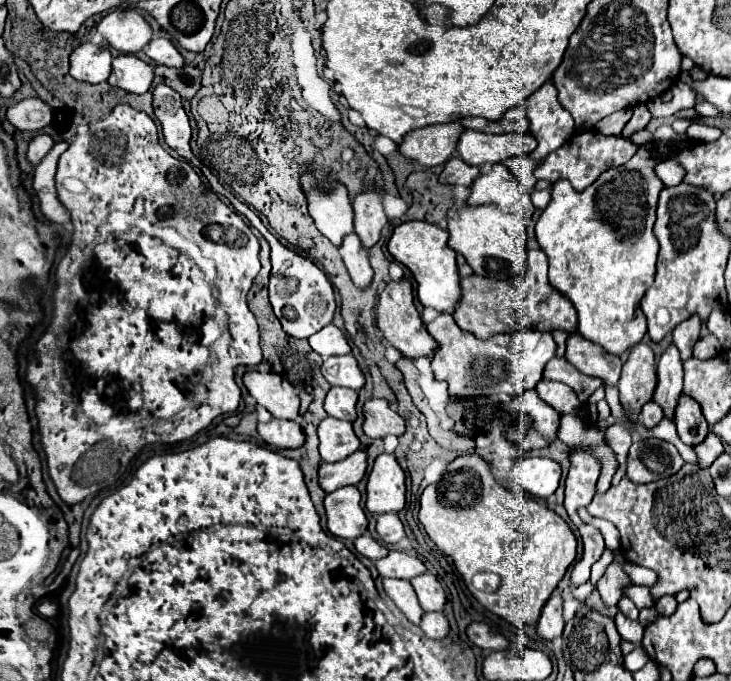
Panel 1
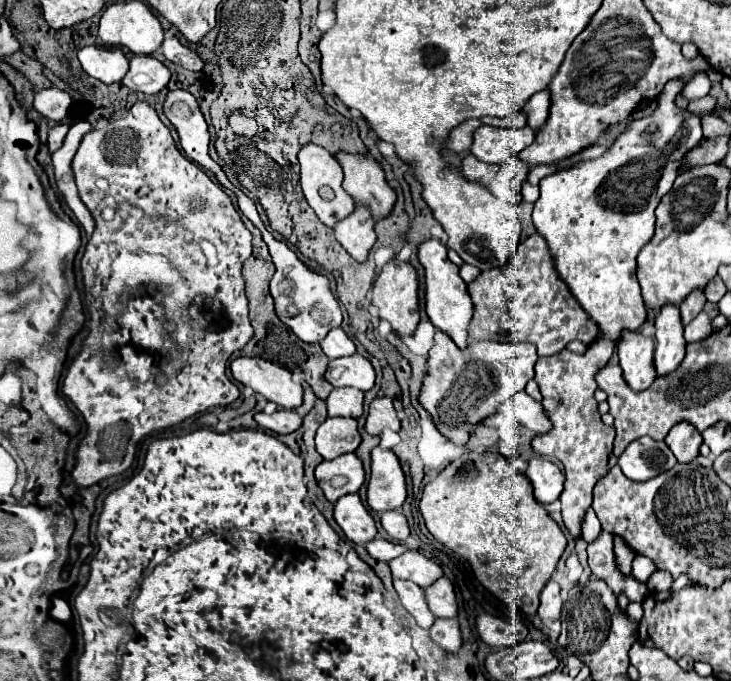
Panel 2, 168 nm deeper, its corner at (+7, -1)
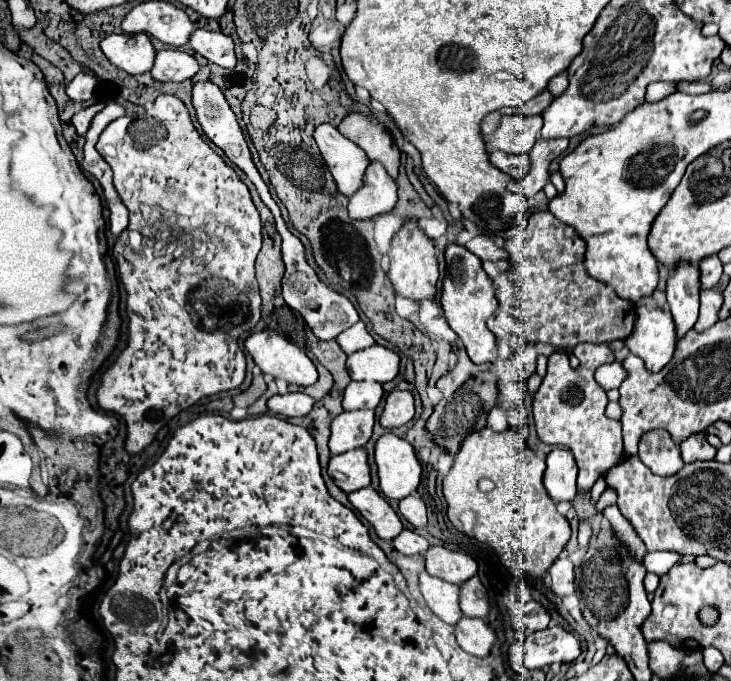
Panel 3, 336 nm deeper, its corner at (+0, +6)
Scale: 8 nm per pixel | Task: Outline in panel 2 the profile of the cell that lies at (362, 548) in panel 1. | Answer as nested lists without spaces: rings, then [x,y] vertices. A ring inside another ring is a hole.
[[[376,537],[370,543],[366,543],[366,549],[368,549],[368,553],[374,559],[388,561],[388,559],[396,559],[398,555],[402,555],[406,551],[406,545],[394,543],[394,541],[388,541],[388,539],[382,539],[382,537]]]

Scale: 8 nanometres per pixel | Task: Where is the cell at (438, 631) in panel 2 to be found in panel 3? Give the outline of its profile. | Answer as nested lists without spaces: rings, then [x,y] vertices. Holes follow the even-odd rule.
[[[461,618],[455,624],[455,638],[465,652],[487,656],[495,642],[495,632],[481,618]]]

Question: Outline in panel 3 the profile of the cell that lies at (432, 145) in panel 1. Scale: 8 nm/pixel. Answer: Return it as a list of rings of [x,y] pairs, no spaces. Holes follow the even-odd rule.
[[[491,112],[491,114],[487,114],[487,116],[481,120],[481,136],[489,136],[489,134],[493,134],[495,128],[497,128],[497,124],[499,124],[499,118],[501,118],[499,112]]]

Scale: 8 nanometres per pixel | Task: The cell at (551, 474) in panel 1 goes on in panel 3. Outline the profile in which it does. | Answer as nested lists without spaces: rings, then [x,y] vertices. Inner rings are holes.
[[[555,448],[547,456],[547,470],[543,476],[543,484],[553,502],[573,500],[577,494],[577,464],[569,450]]]

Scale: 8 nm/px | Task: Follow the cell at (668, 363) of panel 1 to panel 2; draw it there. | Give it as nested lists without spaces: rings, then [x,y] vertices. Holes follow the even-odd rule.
[[[664,307],[656,317],[656,373],[668,375],[684,359],[684,325],[678,307]]]

